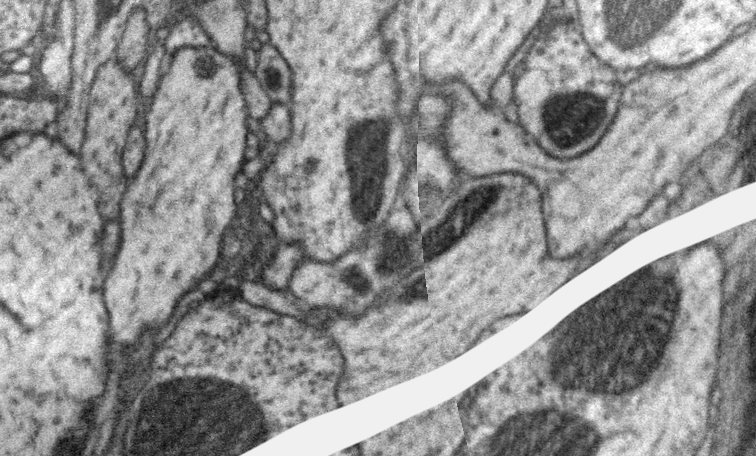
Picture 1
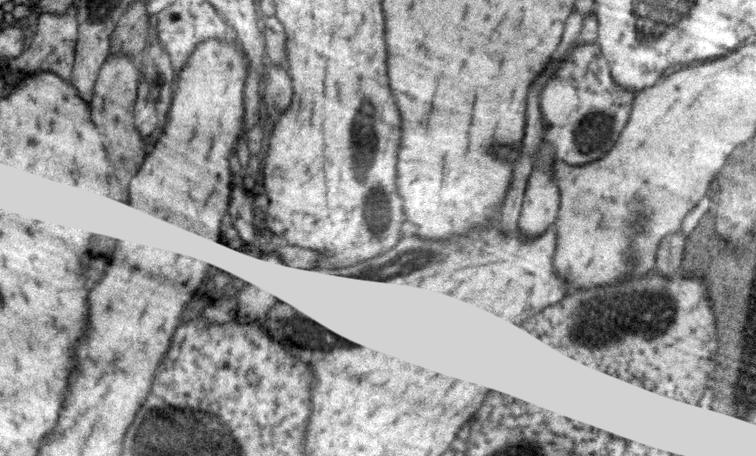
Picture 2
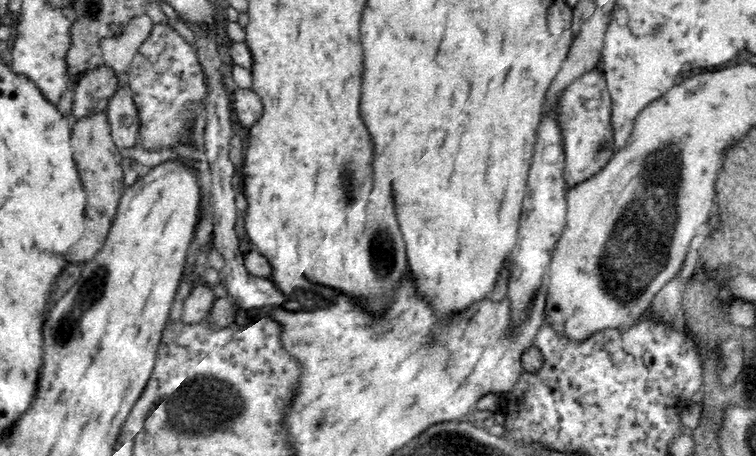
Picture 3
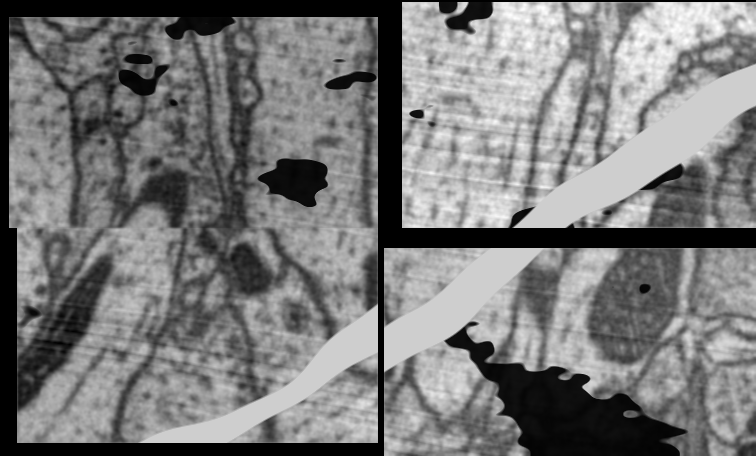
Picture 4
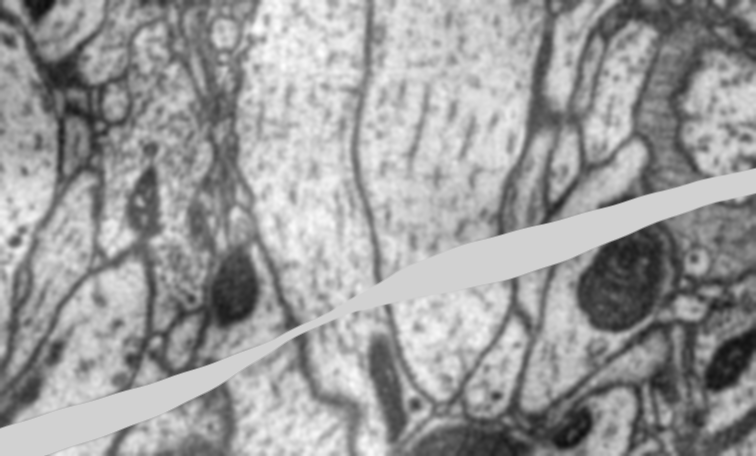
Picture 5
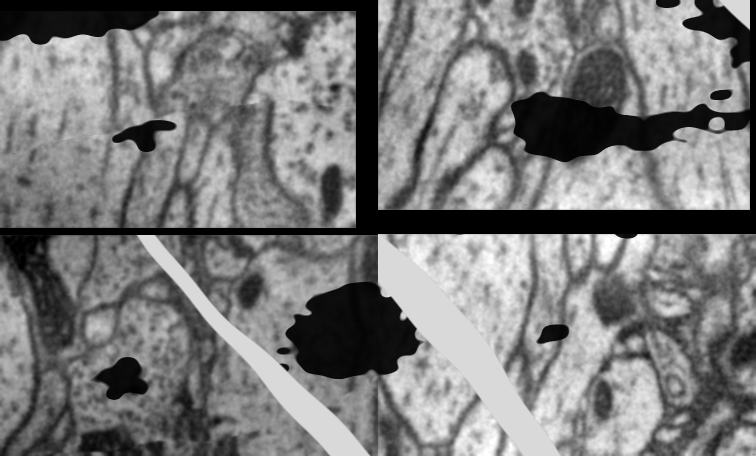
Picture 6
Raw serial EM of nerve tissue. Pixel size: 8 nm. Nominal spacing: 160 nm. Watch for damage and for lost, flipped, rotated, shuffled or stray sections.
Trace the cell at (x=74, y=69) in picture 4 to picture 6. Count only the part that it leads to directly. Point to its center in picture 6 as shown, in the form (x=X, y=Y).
(x=124, y=257)

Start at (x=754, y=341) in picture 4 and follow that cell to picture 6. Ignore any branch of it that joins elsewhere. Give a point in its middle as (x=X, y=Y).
(x=667, y=304)

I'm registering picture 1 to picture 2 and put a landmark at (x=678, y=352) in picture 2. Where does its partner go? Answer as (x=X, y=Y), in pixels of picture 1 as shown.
(x=680, y=373)

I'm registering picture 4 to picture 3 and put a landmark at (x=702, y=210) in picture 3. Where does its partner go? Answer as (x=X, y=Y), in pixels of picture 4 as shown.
(x=707, y=254)

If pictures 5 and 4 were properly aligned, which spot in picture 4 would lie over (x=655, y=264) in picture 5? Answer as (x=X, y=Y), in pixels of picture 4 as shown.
(x=658, y=300)

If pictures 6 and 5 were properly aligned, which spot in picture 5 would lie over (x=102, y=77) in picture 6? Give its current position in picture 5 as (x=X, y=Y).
(x=517, y=46)

